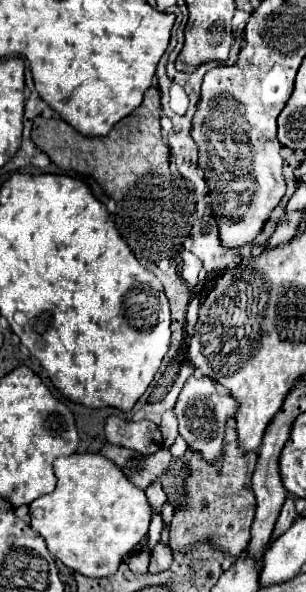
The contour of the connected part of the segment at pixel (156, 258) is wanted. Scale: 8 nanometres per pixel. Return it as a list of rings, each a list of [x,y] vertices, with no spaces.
[[[150,87],[144,95],[142,105],[132,115],[124,117],[116,125],[116,131],[106,137],[84,137],[58,117],[36,117],[32,125],[32,141],[50,157],[50,161],[58,169],[92,177],[104,189],[104,193],[116,201],[118,213],[114,215],[114,223],[124,241],[136,253],[136,259],[150,273],[156,273],[156,277],[162,281],[164,293],[170,301],[172,323],[186,325],[190,289],[180,277],[180,269],[184,243],[188,237],[192,237],[192,233],[200,231],[202,239],[210,239],[210,249],[216,249],[218,263],[222,263],[222,269],[230,269],[244,255],[248,255],[250,247],[264,245],[276,229],[276,221],[268,219],[264,229],[260,231],[260,237],[256,237],[250,245],[240,247],[238,251],[232,251],[230,247],[224,247],[220,243],[218,225],[214,221],[210,205],[204,205],[204,197],[194,197],[194,187],[192,195],[184,193],[184,185],[172,179],[168,149],[160,133],[160,91],[156,87]]]

